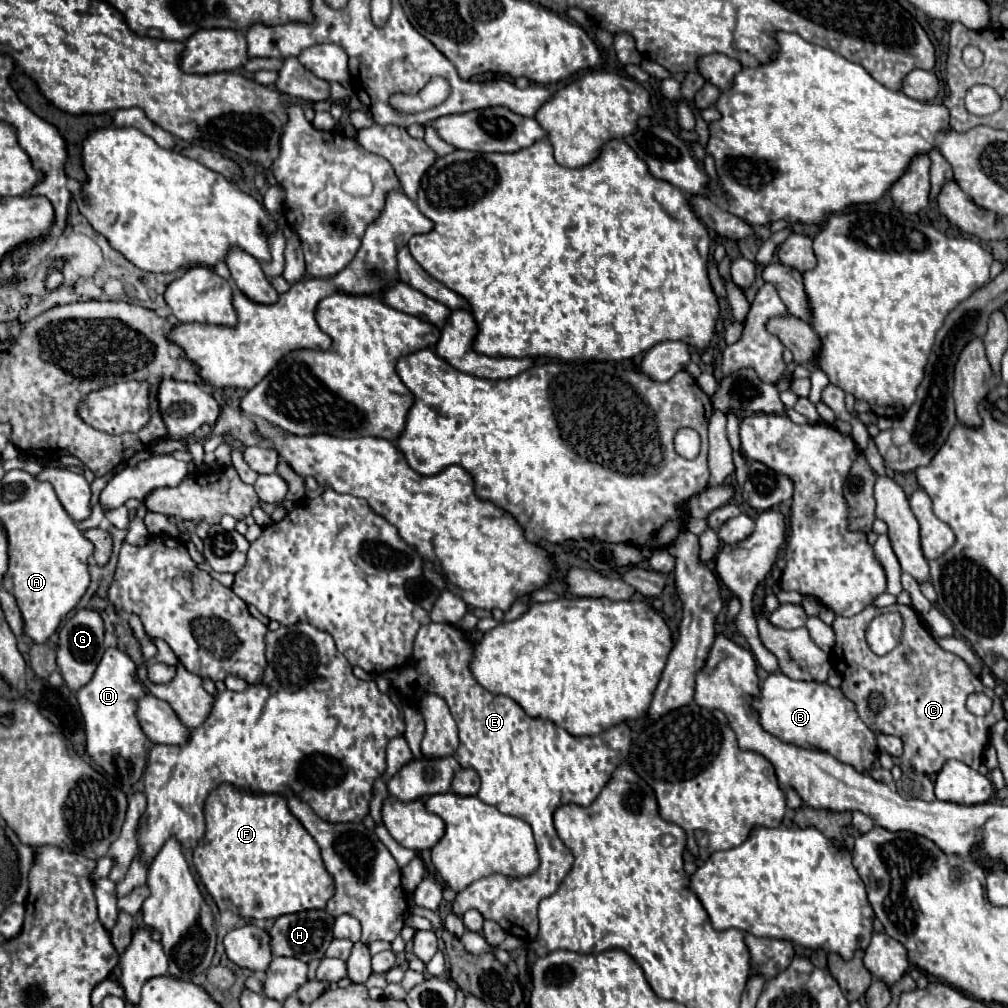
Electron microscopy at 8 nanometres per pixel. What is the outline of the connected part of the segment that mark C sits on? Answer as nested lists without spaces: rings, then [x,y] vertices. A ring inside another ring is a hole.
[[[893,604],[889,608],[875,608],[869,606],[863,612],[851,616],[851,618],[835,618],[833,622],[833,630],[837,636],[835,642],[835,650],[831,654],[831,664],[833,668],[839,672],[839,676],[843,678],[841,690],[843,694],[855,704],[857,714],[861,716],[861,720],[873,730],[873,732],[883,732],[883,734],[895,734],[903,740],[903,756],[901,756],[901,764],[913,768],[919,774],[927,774],[929,778],[937,776],[943,768],[943,764],[951,758],[965,762],[971,768],[979,768],[981,758],[983,758],[983,750],[989,744],[989,728],[1003,718],[1003,706],[1001,706],[1001,698],[987,686],[981,684],[981,680],[973,674],[973,670],[969,668],[969,664],[959,658],[957,654],[945,652],[935,640],[933,636],[925,630],[919,614],[911,608],[911,606],[901,606],[901,604]],[[881,612],[899,612],[905,620],[905,628],[903,628],[903,636],[899,646],[885,654],[885,656],[877,656],[873,654],[873,650],[869,648],[867,640],[865,640],[865,628],[869,626],[869,622],[881,614]],[[973,692],[985,692],[987,696],[991,696],[993,700],[993,710],[985,716],[975,716],[965,708],[965,700],[969,694]],[[871,694],[881,694],[883,696],[883,706],[879,712],[873,712],[869,708],[869,696]]]

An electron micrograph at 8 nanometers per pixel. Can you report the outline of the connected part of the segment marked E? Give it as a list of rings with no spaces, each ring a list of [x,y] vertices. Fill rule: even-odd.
[[[425,624],[417,632],[409,664],[389,670],[387,678],[399,698],[409,704],[417,706],[427,692],[437,692],[445,698],[459,728],[455,758],[461,766],[473,766],[481,778],[477,798],[503,814],[523,818],[535,834],[541,864],[533,874],[523,878],[507,878],[501,874],[485,876],[457,894],[453,912],[463,916],[475,908],[485,920],[497,922],[507,934],[533,942],[539,930],[539,902],[557,890],[573,864],[571,850],[555,832],[553,814],[563,804],[589,806],[597,798],[617,766],[627,760],[631,728],[627,722],[619,722],[595,736],[571,736],[549,720],[531,718],[515,700],[493,696],[477,684],[467,668],[471,648],[465,632],[453,624]]]

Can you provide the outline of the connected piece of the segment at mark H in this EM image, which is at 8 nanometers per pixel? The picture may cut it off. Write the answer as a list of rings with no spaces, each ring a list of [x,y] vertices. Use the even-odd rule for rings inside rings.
[[[307,910],[279,916],[269,930],[269,936],[273,956],[293,956],[309,964],[311,960],[319,960],[325,956],[325,950],[333,940],[333,916],[329,916],[325,910]]]

